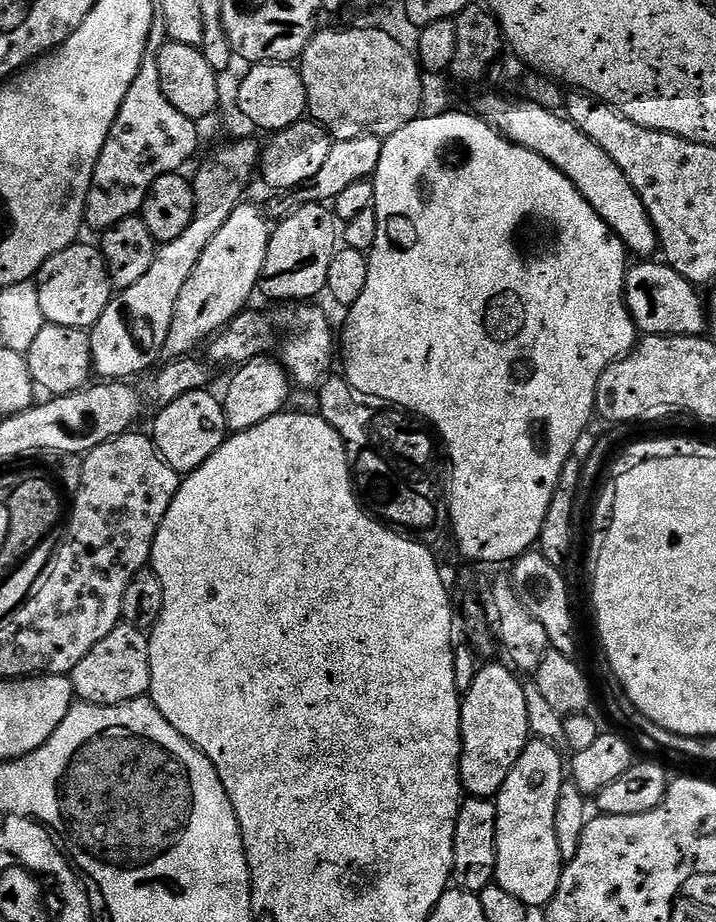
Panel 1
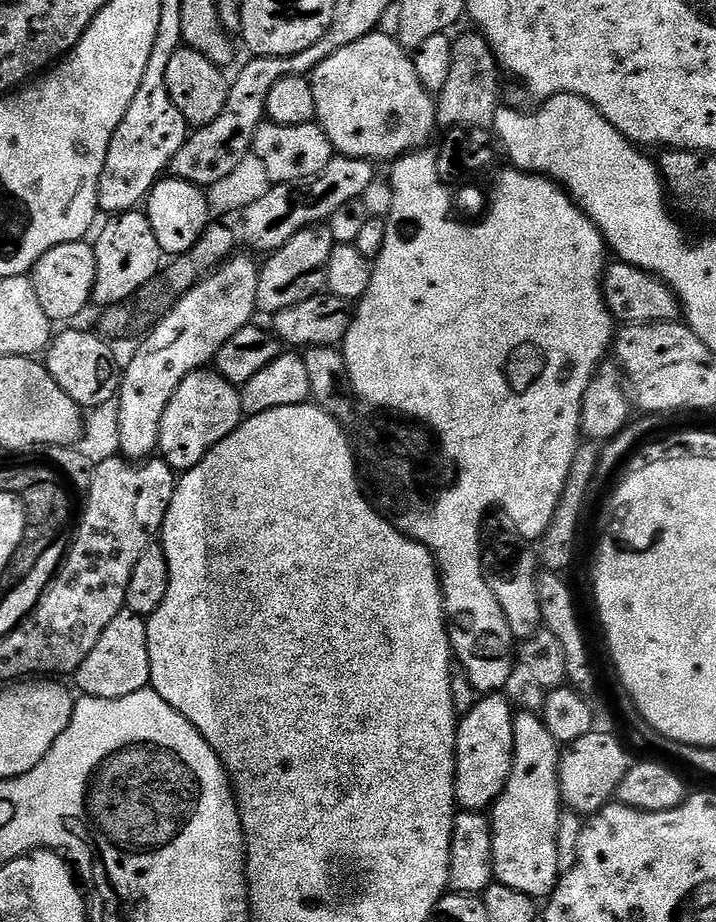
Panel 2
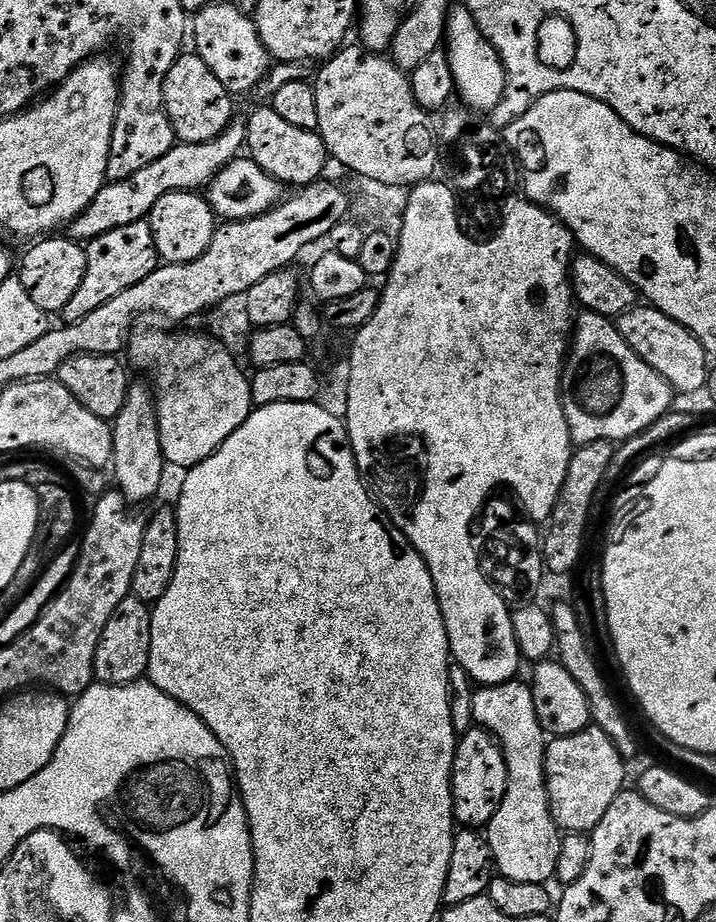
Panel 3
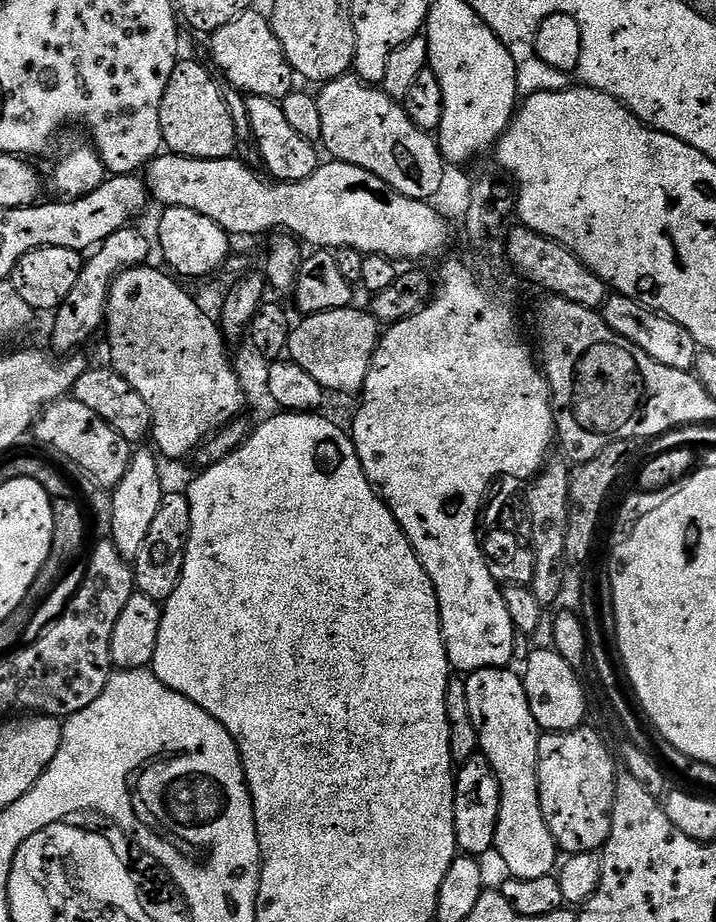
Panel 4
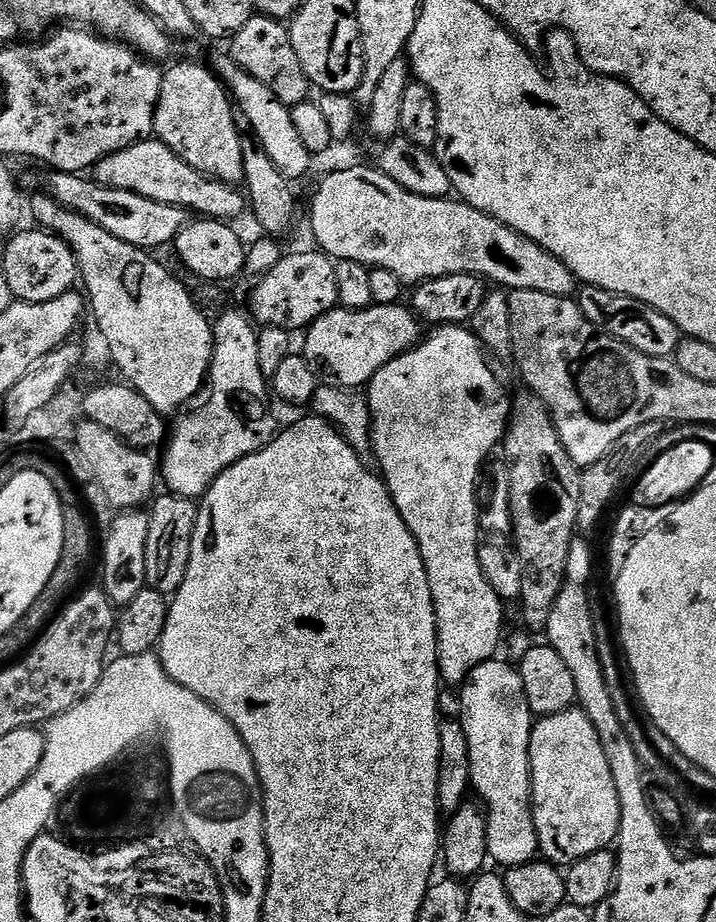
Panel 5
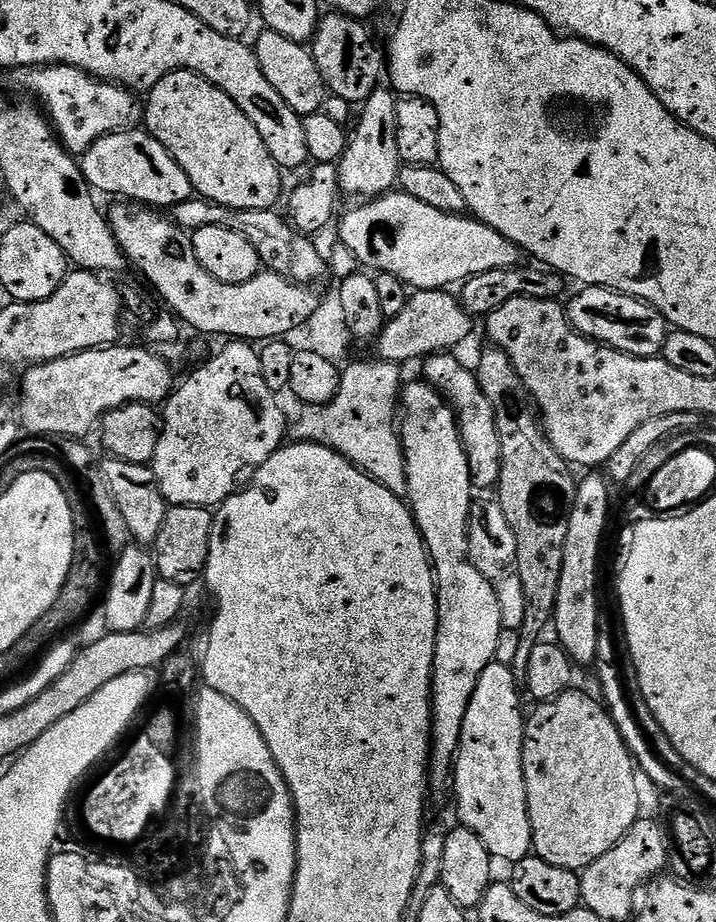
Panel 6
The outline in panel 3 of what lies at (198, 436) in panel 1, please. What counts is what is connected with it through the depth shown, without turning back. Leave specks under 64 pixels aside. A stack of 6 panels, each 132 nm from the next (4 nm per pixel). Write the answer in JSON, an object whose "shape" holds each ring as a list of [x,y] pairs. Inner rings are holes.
{"shape":[[[148,326],[145,332],[140,332],[141,330],[133,331],[132,339],[128,341],[128,346],[126,349],[127,359],[130,361],[132,359],[131,367],[133,369],[141,368],[146,375],[149,376],[147,379],[150,381],[151,387],[156,393],[156,413],[158,414],[158,430],[160,431],[160,437],[162,438],[162,454],[164,455],[165,461],[169,465],[172,464],[176,468],[181,468],[181,470],[187,470],[198,466],[206,458],[210,458],[221,446],[222,442],[226,442],[226,438],[230,438],[230,434],[234,434],[234,430],[238,430],[238,426],[242,426],[242,422],[246,422],[246,418],[250,418],[250,414],[253,410],[252,402],[252,381],[250,379],[249,373],[244,373],[240,369],[240,360],[237,359],[235,355],[232,354],[230,350],[217,338],[215,335],[203,336],[200,332],[180,332],[184,330],[176,330],[173,336],[167,336],[164,332],[159,332],[159,327]]]}

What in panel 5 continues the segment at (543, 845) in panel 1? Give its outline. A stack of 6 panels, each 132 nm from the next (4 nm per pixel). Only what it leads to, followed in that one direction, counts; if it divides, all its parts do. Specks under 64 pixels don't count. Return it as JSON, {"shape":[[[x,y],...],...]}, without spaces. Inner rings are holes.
{"shape":[[[504,658],[482,662],[468,675],[459,692],[458,719],[470,742],[471,791],[480,795],[479,803],[488,817],[491,863],[504,864],[505,869],[533,863],[540,846],[532,817],[530,738],[534,717],[526,702],[519,667]]]}

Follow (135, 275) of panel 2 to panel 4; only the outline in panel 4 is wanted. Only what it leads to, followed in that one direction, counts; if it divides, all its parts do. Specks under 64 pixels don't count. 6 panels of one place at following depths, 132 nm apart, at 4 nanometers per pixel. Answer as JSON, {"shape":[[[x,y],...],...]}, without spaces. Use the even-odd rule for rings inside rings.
{"shape":[[[136,226],[118,230],[98,245],[95,251],[85,259],[82,274],[78,274],[78,283],[74,285],[74,290],[70,290],[70,294],[66,294],[66,298],[60,303],[60,307],[55,309],[54,315],[51,317],[53,320],[52,346],[50,348],[53,353],[75,353],[84,348],[83,344],[99,328],[101,331],[105,327],[108,315],[108,295],[116,276],[128,268],[141,267],[147,261],[144,260],[147,256],[148,240],[136,229]]]}

